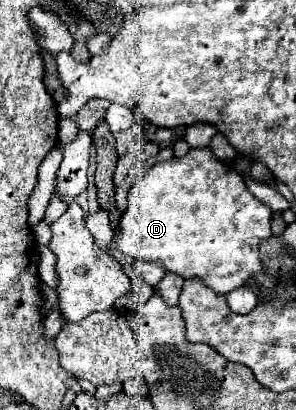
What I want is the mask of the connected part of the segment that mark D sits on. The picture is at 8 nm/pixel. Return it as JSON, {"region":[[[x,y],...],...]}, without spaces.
{"region":[[[191,148],[185,156],[181,158],[171,158],[171,160],[165,160],[165,162],[157,162],[155,166],[149,168],[149,172],[143,176],[143,178],[137,178],[129,190],[129,204],[127,210],[120,218],[121,238],[117,241],[117,248],[129,248],[125,252],[133,254],[137,260],[151,260],[151,262],[161,262],[165,266],[167,272],[175,272],[179,274],[181,278],[201,278],[209,288],[213,288],[215,292],[219,294],[227,294],[235,288],[241,288],[245,284],[247,278],[255,278],[257,286],[265,286],[265,288],[273,288],[273,280],[269,276],[265,276],[263,272],[263,266],[261,266],[261,256],[259,256],[259,248],[257,244],[271,236],[271,208],[267,208],[263,202],[259,202],[253,194],[249,194],[247,186],[245,186],[244,178],[236,171],[235,167],[231,164],[231,168],[223,162],[219,162],[215,158],[215,154],[211,152],[211,148]]]}

